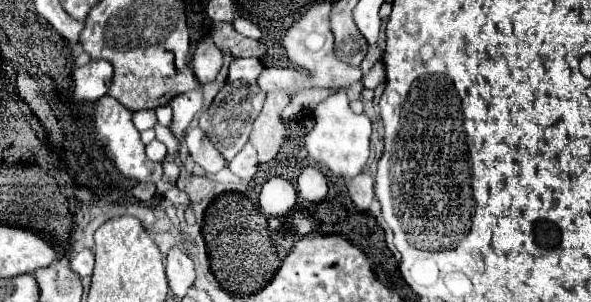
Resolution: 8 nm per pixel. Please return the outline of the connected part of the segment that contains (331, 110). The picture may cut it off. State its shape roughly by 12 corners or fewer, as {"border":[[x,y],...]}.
{"border":[[345,87],[313,111],[311,162],[334,177],[361,174],[371,120]]}

